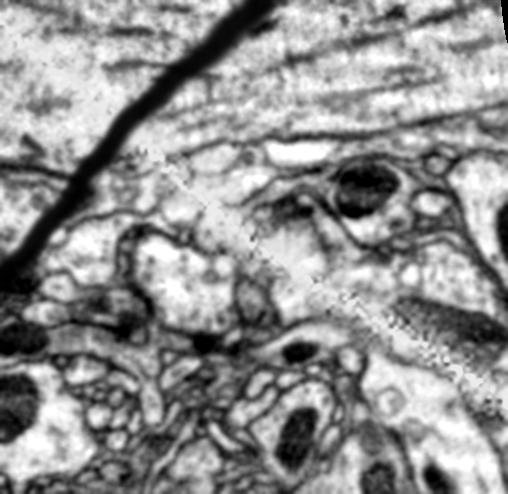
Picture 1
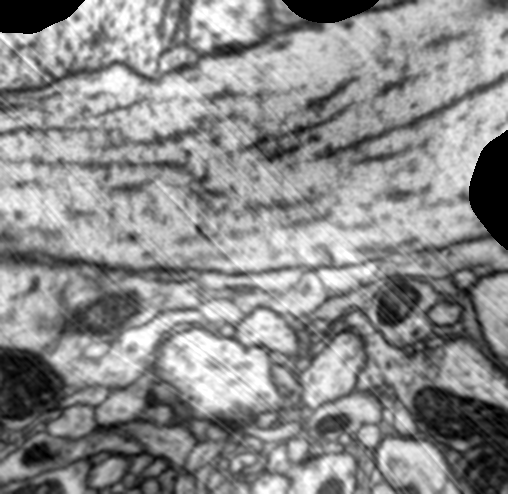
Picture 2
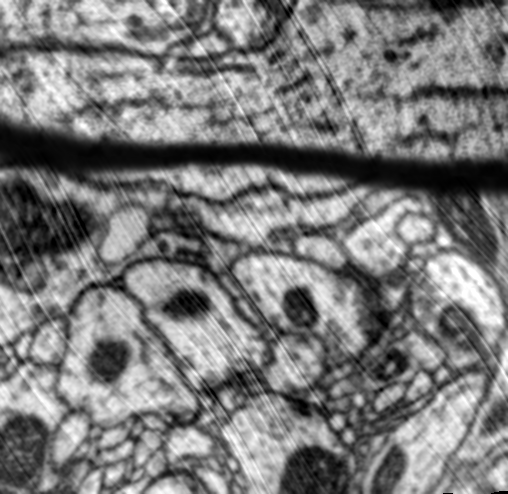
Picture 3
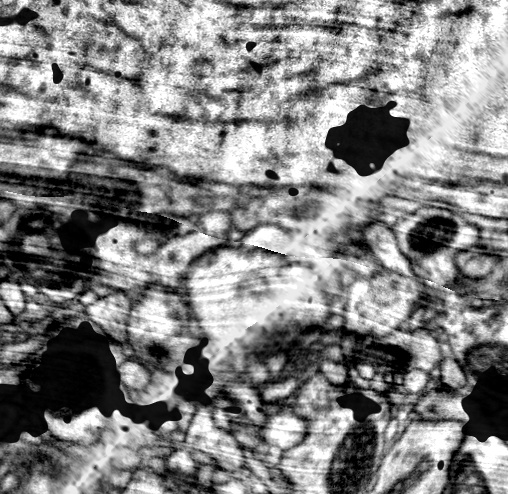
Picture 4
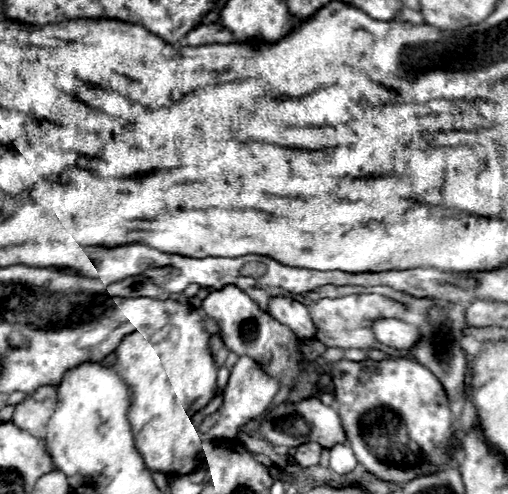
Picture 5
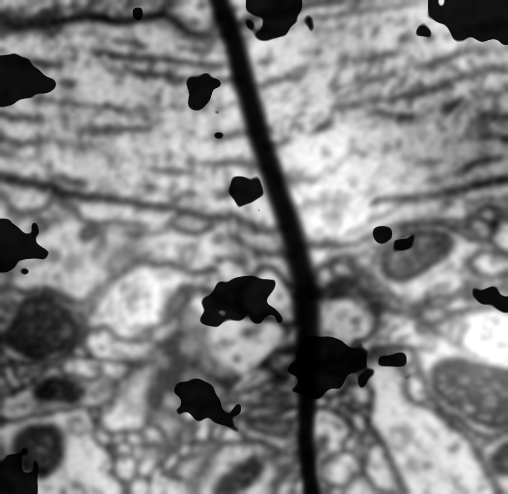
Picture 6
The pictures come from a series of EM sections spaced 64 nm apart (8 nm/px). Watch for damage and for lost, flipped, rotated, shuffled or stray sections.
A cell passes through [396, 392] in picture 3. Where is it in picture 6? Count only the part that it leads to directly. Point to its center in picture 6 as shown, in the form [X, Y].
[361, 395]

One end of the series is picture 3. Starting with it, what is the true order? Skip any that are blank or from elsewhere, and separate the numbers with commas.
3, 5, 4, 2, 1, 6

